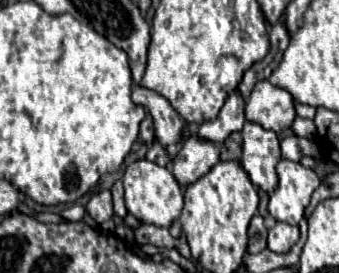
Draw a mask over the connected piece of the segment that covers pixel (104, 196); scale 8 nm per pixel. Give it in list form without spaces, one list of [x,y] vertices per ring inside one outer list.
[[[100,190],[98,194],[94,194],[94,196],[90,198],[90,202],[86,204],[86,210],[88,210],[88,214],[90,214],[98,224],[102,224],[102,222],[106,222],[108,218],[112,218],[114,212],[112,212],[110,190]]]

